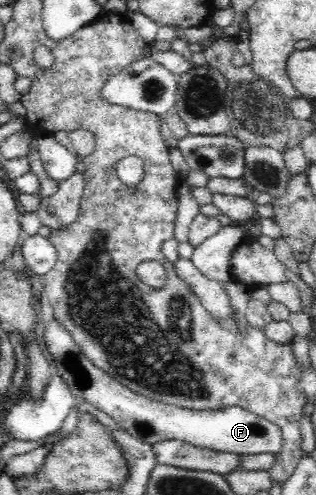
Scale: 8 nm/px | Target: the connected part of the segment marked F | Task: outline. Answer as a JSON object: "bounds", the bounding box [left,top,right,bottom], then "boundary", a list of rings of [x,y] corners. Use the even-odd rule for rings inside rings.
{"bounds":[45,319,283,455],"boundary":[[[51,319],[45,323],[45,341],[53,355],[53,369],[75,397],[84,397],[86,401],[107,413],[113,421],[117,421],[125,432],[147,443],[157,443],[165,439],[184,441],[195,447],[214,449],[219,452],[240,453],[251,455],[257,453],[279,453],[283,445],[282,432],[278,425],[268,419],[245,411],[238,405],[225,405],[218,409],[185,409],[169,405],[151,398],[139,395],[121,384],[108,373],[99,369],[89,358],[83,355],[75,345],[71,334]]]}

